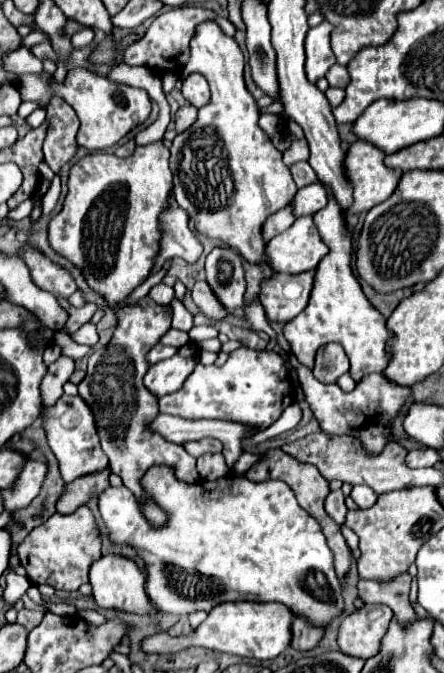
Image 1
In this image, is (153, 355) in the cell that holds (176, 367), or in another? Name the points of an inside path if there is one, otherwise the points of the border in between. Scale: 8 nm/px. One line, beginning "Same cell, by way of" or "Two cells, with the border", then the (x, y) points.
Two cells, with the border (149, 366), (155, 365), (156, 363), (169, 359), (170, 357), (173, 357), (175, 354), (177, 354)

